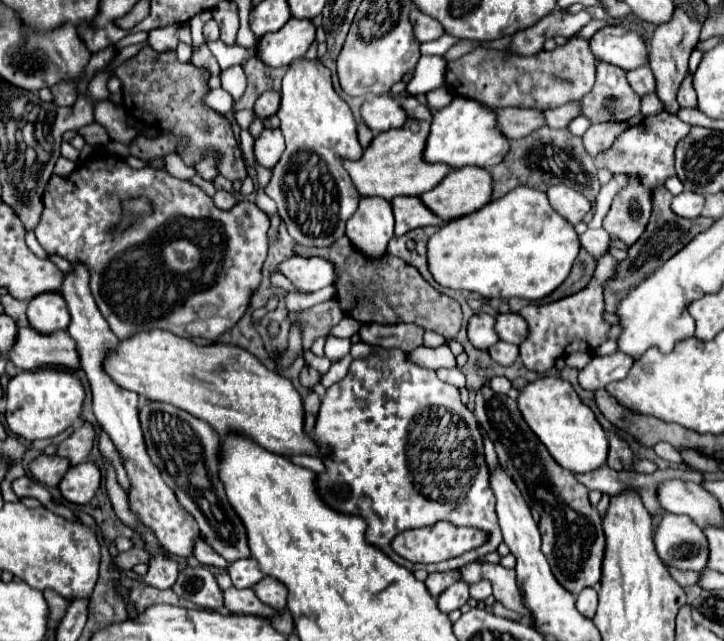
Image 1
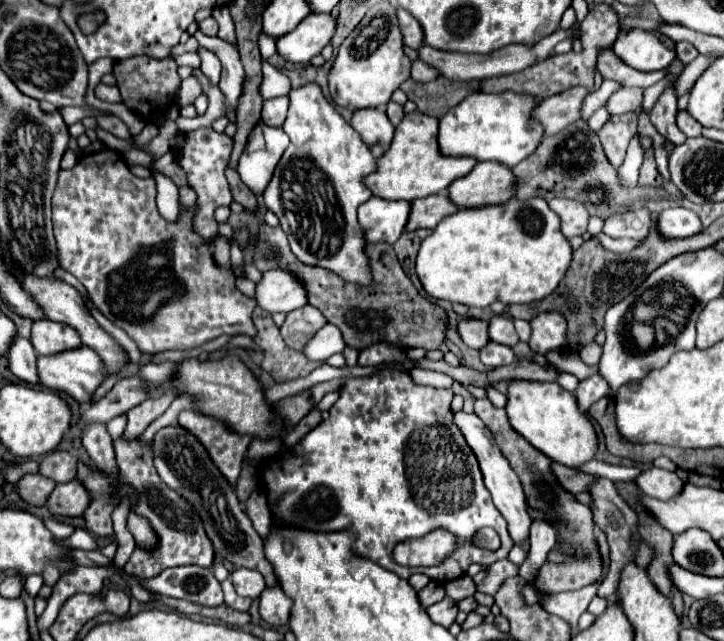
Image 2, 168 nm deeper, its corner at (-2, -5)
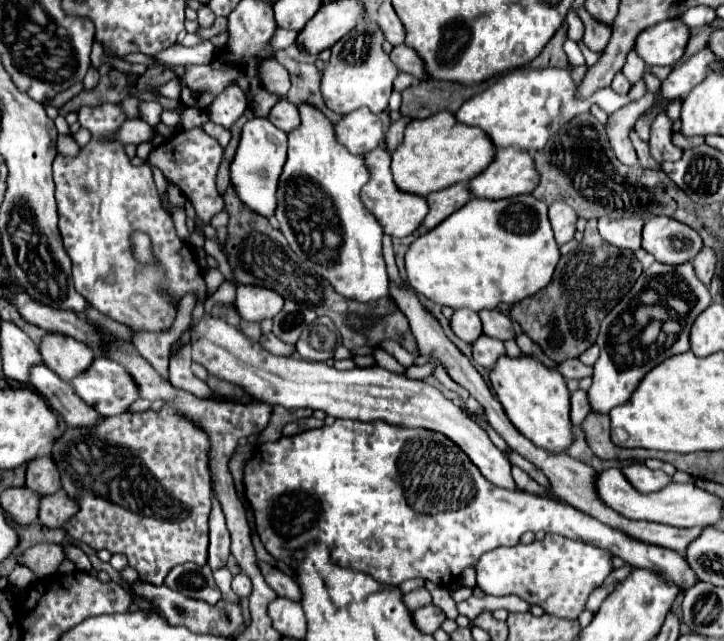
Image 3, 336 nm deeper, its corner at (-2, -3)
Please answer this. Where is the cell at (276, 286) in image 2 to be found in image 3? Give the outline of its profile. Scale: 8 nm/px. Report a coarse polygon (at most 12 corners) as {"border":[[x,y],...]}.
{"border":[[238,286],[236,312],[250,322],[274,318],[284,298],[262,286]]}

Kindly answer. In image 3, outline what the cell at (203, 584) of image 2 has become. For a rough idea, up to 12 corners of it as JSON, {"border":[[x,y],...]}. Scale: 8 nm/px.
{"border":[[210,566],[170,570],[164,584],[188,598],[222,600]]}

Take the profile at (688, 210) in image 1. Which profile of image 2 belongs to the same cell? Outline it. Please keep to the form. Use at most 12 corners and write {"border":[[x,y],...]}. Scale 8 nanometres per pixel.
{"border":[[686,208],[658,214],[656,228],[666,240],[702,232],[700,218]]}

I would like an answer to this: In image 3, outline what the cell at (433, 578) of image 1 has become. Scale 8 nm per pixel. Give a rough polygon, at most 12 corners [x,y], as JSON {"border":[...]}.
{"border":[[426,588],[404,594],[404,604],[412,612],[430,604]]}

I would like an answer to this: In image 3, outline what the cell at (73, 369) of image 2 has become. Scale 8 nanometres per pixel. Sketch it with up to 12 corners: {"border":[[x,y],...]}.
{"border":[[106,356],[70,382],[102,416],[138,400],[130,374]]}

